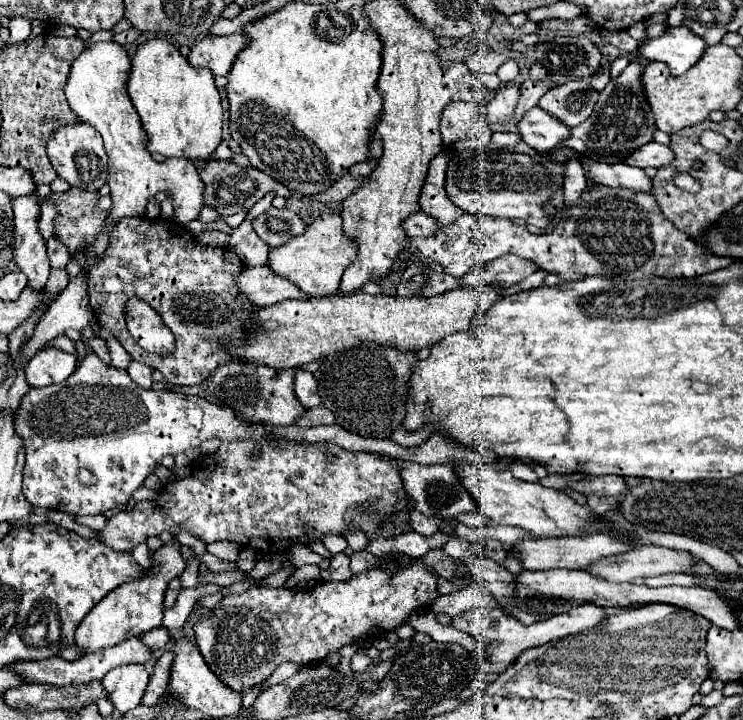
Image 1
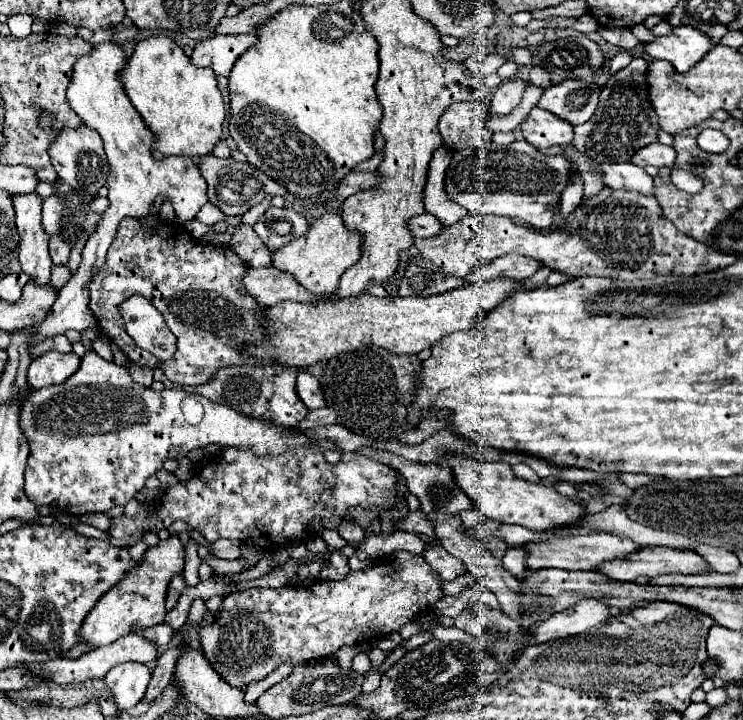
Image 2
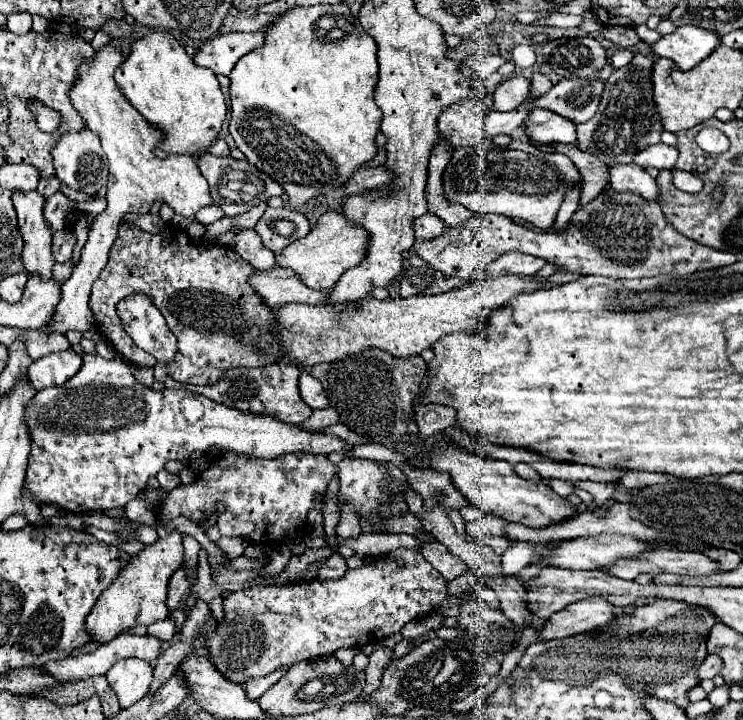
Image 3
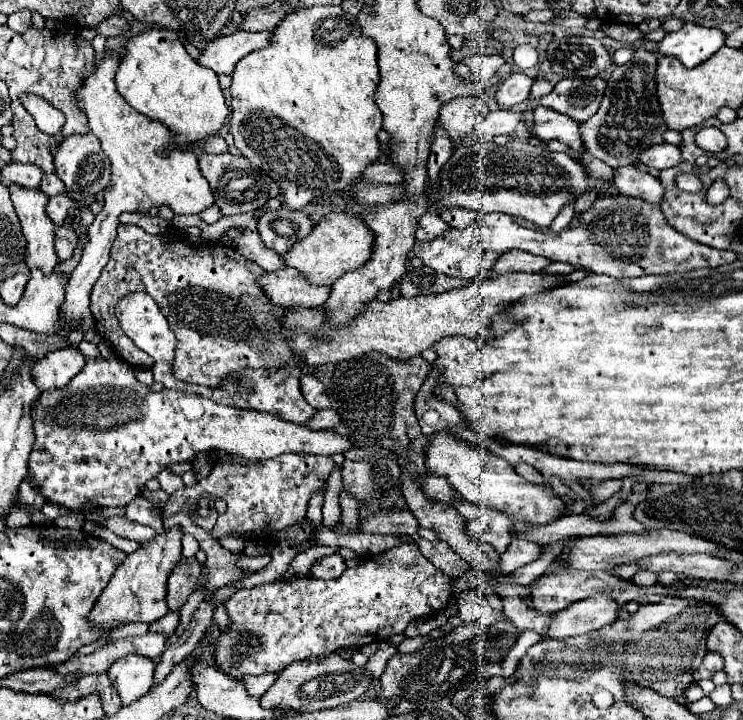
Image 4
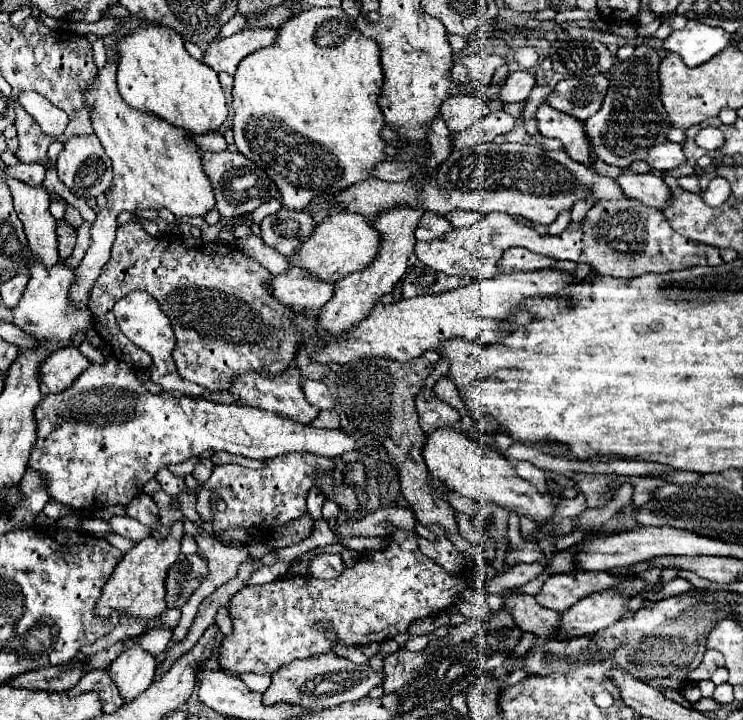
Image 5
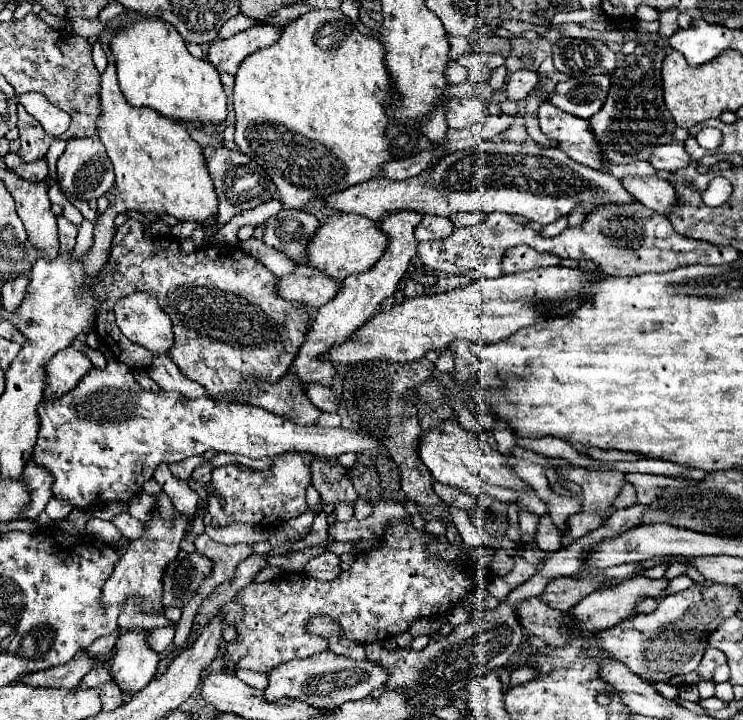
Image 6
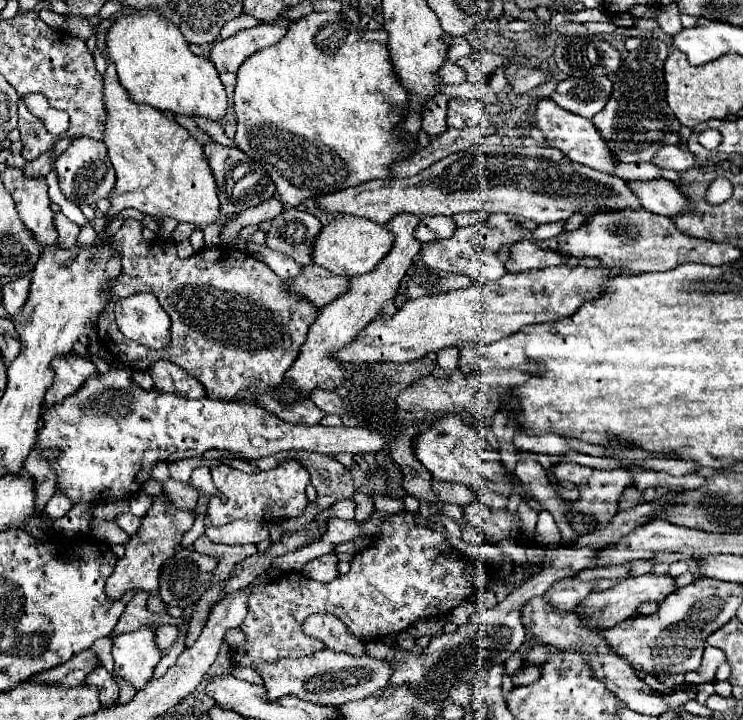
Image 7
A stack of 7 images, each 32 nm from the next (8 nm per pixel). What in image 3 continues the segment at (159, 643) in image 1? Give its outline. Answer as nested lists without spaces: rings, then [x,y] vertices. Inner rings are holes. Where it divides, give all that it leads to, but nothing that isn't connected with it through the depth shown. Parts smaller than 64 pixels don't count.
[[[166,616],[164,620],[148,626],[148,634],[154,634],[154,636],[164,636],[164,642],[170,642],[172,636],[176,634],[176,622],[172,616]]]

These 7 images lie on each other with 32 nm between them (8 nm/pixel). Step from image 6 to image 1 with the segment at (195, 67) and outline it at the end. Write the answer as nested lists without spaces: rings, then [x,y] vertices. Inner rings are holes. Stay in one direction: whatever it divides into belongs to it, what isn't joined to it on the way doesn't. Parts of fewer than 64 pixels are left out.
[[[154,38],[146,40],[138,46],[136,54],[132,56],[128,78],[126,78],[128,96],[140,114],[142,126],[148,134],[148,150],[158,152],[164,158],[182,156],[190,160],[206,160],[212,156],[216,146],[222,142],[222,122],[224,122],[224,110],[222,110],[222,98],[218,94],[218,88],[214,84],[214,74],[208,68],[194,68],[186,56],[180,54],[180,50],[166,38]]]

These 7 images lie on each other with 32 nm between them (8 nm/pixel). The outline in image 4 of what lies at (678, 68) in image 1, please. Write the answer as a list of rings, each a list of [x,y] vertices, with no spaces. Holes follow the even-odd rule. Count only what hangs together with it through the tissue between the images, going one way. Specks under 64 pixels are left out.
[[[686,22],[682,30],[670,32],[658,46],[660,54],[676,56],[686,68],[694,68],[726,46],[726,34],[718,28],[706,28]]]

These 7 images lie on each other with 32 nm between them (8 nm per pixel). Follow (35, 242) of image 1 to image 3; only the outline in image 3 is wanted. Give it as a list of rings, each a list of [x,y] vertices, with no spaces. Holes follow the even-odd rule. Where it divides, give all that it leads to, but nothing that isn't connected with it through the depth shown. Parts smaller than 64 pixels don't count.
[[[12,190],[12,202],[18,214],[20,234],[24,238],[24,268],[30,274],[40,272],[40,276],[48,280],[48,276],[52,276],[52,266],[56,264],[56,260],[52,254],[52,228],[44,218],[46,198],[36,190]]]

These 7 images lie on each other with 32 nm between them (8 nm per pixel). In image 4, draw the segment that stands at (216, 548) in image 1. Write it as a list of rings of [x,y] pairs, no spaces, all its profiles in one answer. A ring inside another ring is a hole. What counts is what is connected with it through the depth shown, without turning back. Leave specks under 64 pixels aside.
[[[227,536],[219,540],[220,544],[231,552],[242,552],[245,549],[246,543],[242,537]]]

